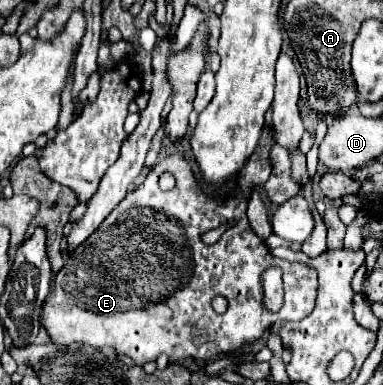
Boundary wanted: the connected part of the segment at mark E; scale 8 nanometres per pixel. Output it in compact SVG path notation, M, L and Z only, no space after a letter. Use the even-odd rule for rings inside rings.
M171 155L159 161L149 175L111 211L103 225L67 255L63 269L57 271L53 291L41 309L41 329L45 329L49 343L59 347L71 347L75 343L89 347L113 347L119 355L127 355L137 365L155 361L161 353L165 353L171 361L179 361L183 357L211 359L219 353L237 351L243 345L257 341L275 321L305 319L315 305L319 287L317 271L305 263L291 263L273 257L265 241L253 235L245 209L245 195L213 201L201 193L189 163L181 155ZM165 171L169 171L177 183L169 191L159 187L159 177ZM225 223L231 223L231 227L225 229L217 243L207 245L203 235ZM267 267L283 269L285 303L279 313L269 313L261 305L263 291L259 277ZM215 295L225 295L229 299L229 309L223 315L217 315L211 307L211 299Z

